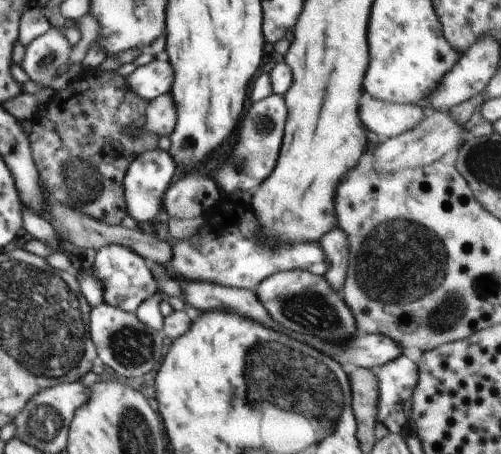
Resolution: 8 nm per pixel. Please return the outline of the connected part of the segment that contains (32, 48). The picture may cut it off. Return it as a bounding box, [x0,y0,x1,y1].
[21,26,71,91]

